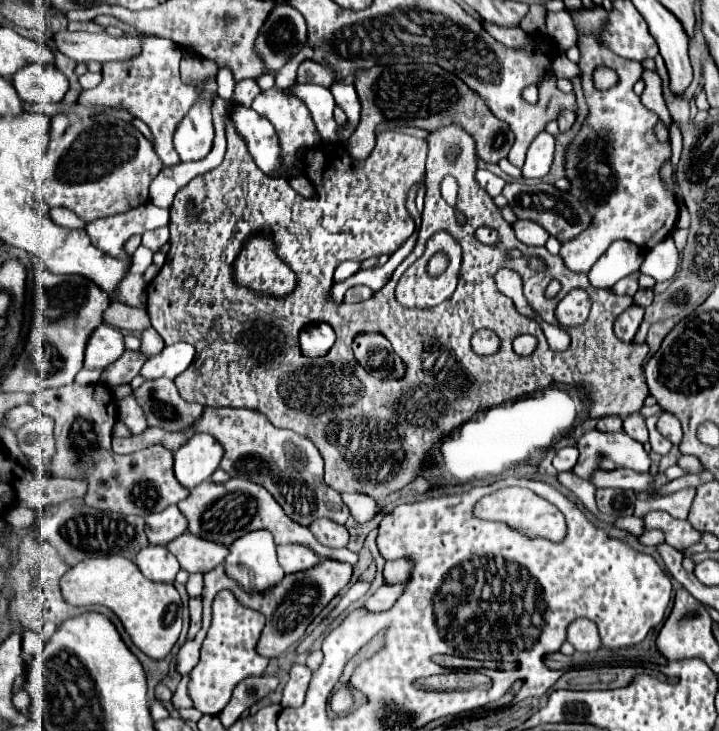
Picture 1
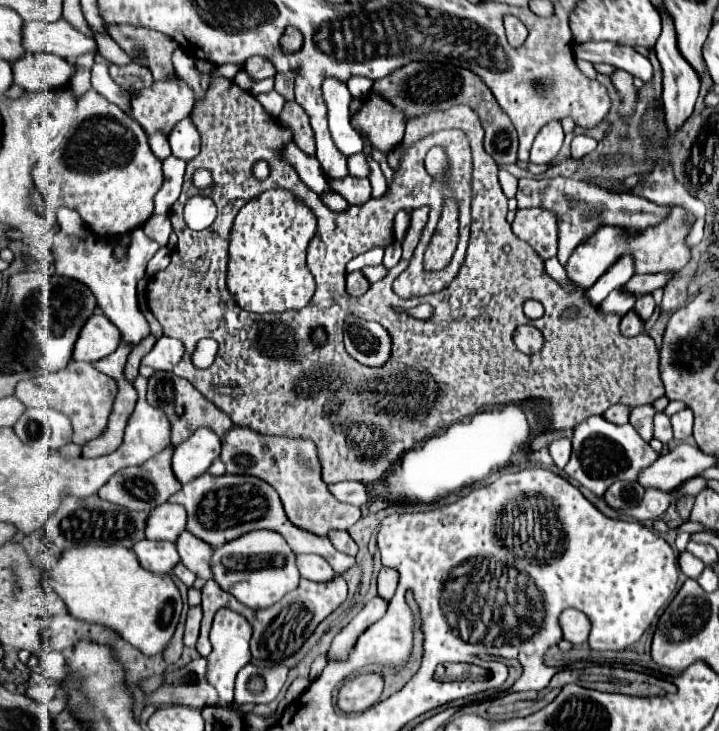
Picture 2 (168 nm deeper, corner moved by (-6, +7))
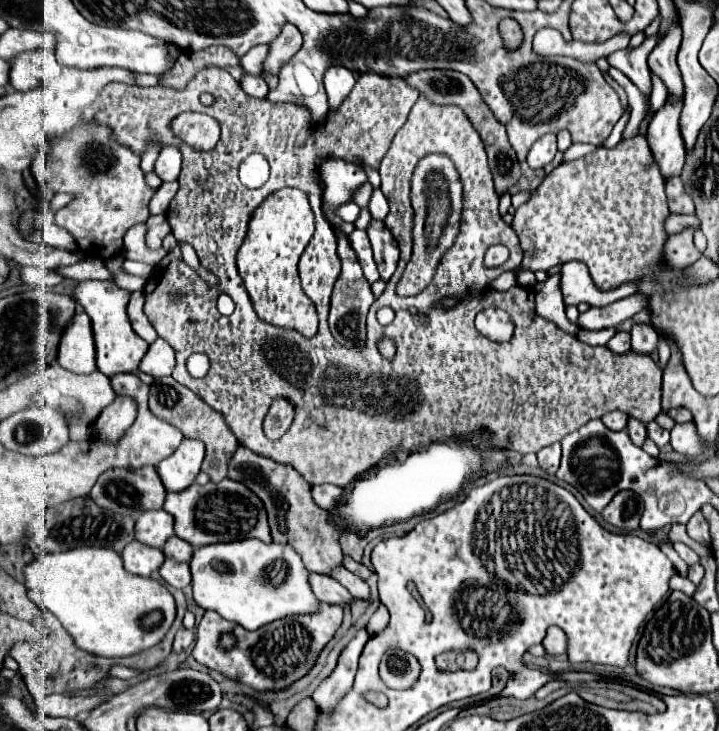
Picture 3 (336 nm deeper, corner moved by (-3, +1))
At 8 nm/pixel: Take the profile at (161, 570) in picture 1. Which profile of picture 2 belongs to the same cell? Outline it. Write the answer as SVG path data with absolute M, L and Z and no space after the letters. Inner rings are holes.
M145 538L133 546L133 552L137 554L139 564L155 574L167 574L179 562L177 550L171 542L157 542Z

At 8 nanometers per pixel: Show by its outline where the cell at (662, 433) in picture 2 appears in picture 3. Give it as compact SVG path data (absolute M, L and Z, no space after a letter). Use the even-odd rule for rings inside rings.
M648 422L646 428L648 428L648 438L652 438L658 448L662 448L662 446L666 446L670 442L670 432L664 430L662 426L658 426L656 422Z

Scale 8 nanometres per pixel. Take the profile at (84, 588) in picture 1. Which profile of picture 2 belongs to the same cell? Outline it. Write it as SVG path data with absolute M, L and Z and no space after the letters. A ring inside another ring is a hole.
M83 544L63 550L47 572L51 590L63 598L69 614L77 620L103 624L147 656L159 654L171 640L181 616L181 596L175 582L139 566L135 554L122 544Z

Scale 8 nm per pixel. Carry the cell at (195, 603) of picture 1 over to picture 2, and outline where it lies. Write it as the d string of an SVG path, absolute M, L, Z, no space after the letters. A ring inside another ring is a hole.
M189 608L187 620L185 620L185 634L183 634L183 644L185 646L195 646L197 636L199 636L199 624L201 624L201 608Z

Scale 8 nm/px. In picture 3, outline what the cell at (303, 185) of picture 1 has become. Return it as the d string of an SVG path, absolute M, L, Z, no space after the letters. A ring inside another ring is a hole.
M334 228L338 236L338 256L342 260L342 274L334 286L332 292L332 304L330 304L330 332L332 336L344 346L344 348L354 348L360 350L364 348L364 338L366 338L366 312L370 304L374 302L374 296L370 292L370 284L362 274L362 268L356 260L356 252L352 250L352 244L348 240L348 234L340 232L340 228Z

